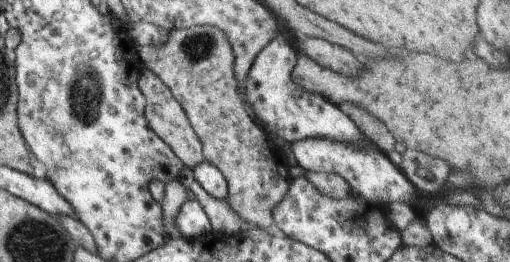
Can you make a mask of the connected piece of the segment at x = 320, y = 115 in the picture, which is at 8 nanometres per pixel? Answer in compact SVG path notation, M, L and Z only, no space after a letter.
M277 31L276 37L256 55L246 75L244 95L252 111L256 113L258 121L262 123L260 129L263 129L270 139L272 135L276 135L290 143L302 141L308 137L324 137L324 139L334 139L336 143L344 143L344 145L368 147L369 138L337 105L328 101L320 93L308 91L302 85L292 81L292 70L297 62L297 54L298 51L295 45L289 42L288 35Z

